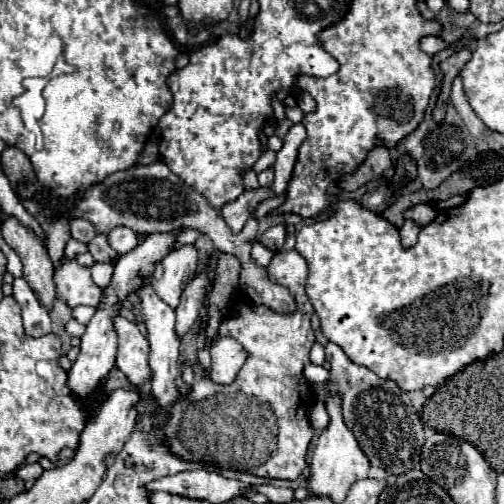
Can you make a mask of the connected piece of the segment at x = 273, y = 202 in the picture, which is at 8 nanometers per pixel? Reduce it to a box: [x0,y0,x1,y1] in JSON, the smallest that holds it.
[254,193,285,220]

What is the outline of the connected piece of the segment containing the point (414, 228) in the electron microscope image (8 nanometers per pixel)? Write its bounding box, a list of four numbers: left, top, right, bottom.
[401,221,421,247]

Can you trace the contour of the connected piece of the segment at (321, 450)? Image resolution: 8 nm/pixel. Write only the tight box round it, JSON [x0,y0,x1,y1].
[307,383,369,503]

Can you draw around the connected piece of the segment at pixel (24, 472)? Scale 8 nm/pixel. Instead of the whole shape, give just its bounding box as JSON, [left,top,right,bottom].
[17,463,43,481]

